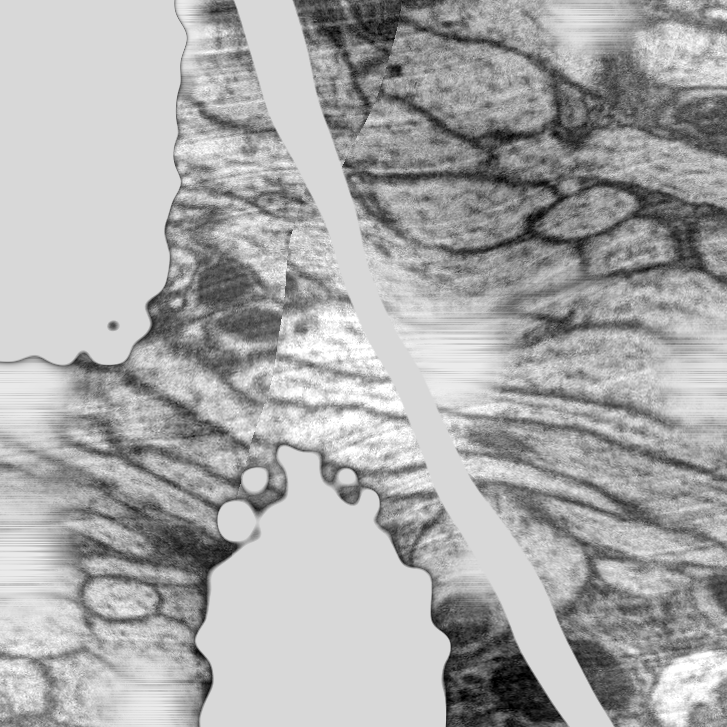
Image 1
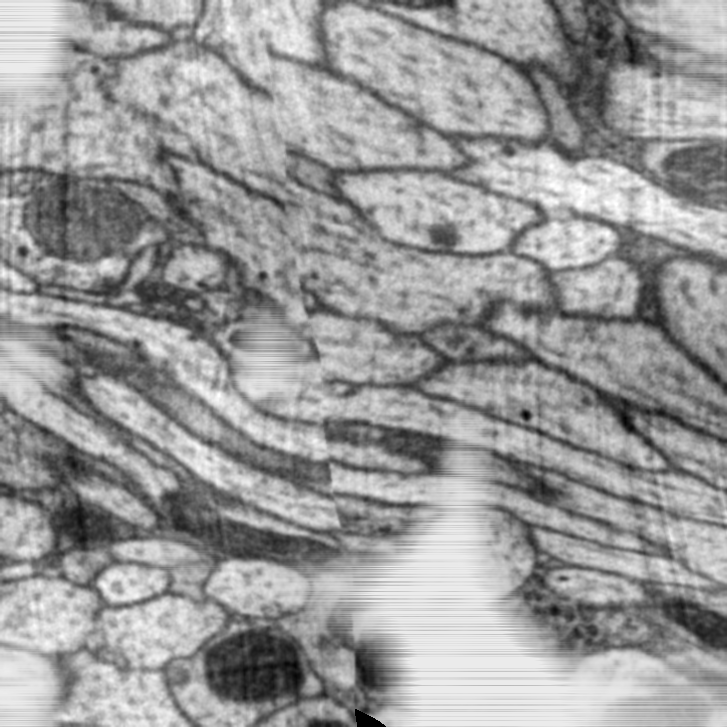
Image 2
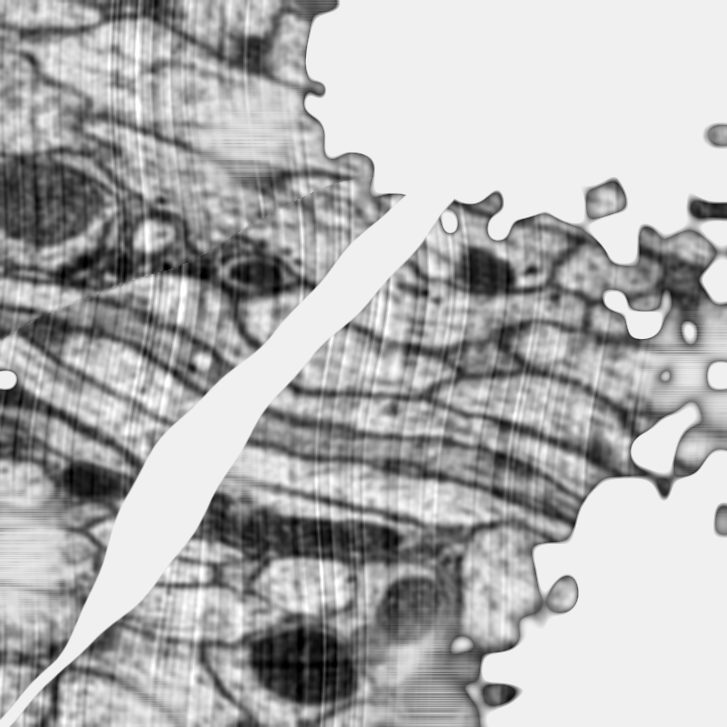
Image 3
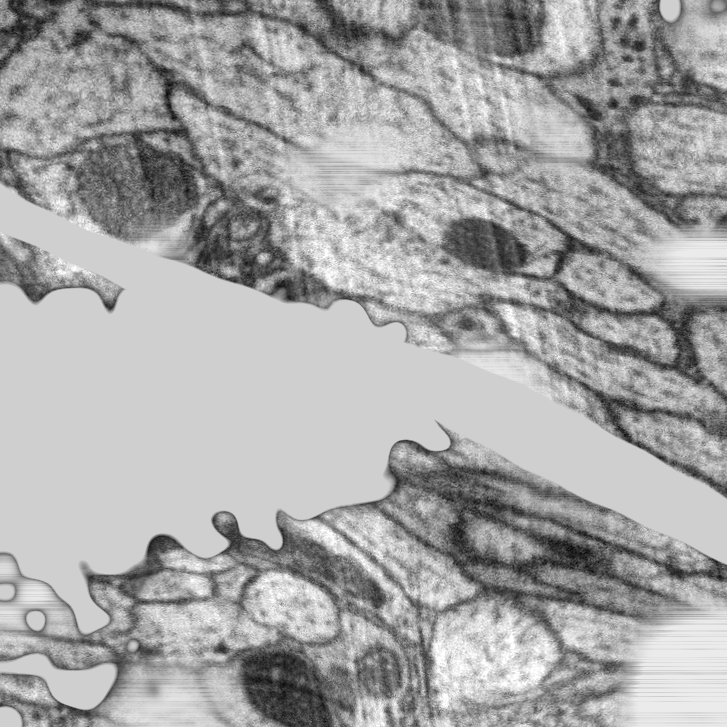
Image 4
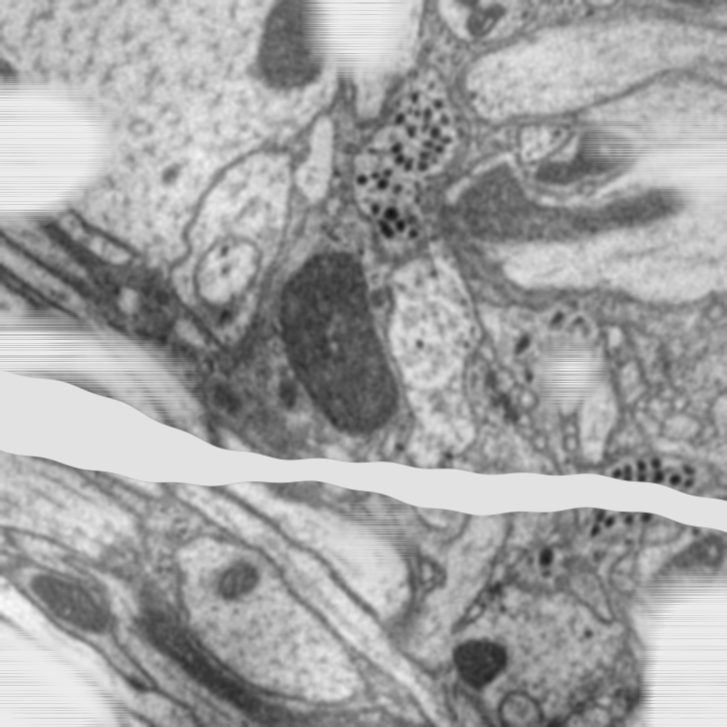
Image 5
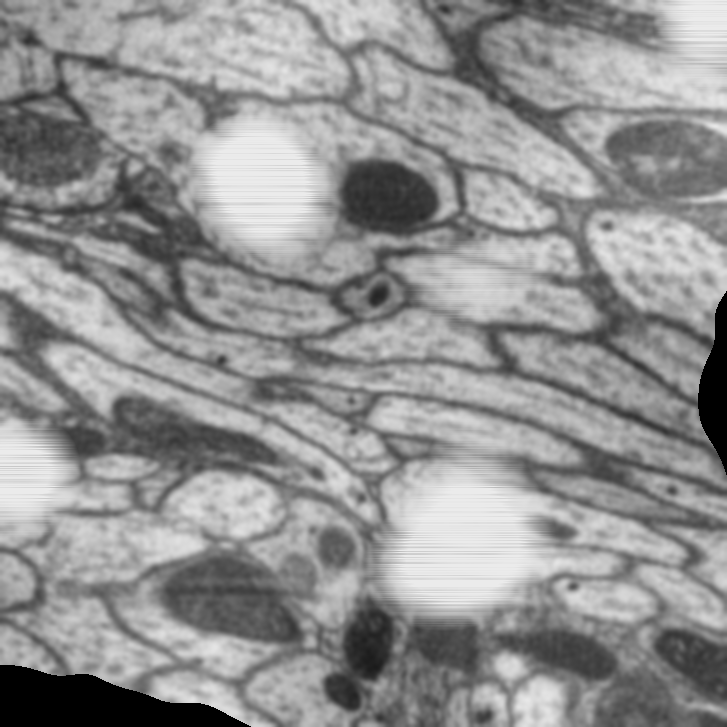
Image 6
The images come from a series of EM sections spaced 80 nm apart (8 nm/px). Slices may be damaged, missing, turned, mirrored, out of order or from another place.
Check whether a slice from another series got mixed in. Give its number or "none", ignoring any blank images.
5

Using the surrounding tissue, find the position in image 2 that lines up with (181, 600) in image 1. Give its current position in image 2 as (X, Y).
(183, 575)

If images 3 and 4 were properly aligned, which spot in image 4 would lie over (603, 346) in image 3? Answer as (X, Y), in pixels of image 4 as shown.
(611, 356)

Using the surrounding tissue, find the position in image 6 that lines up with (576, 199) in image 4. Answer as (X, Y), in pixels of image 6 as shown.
(465, 124)

